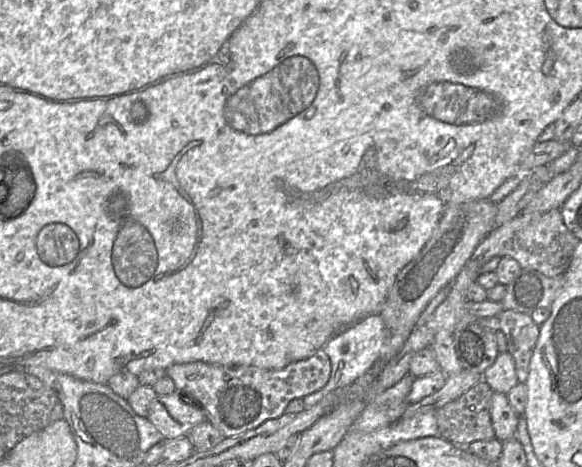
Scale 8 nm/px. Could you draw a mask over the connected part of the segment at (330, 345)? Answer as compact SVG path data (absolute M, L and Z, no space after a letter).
M378 314L367 316L348 327L343 333L332 337L322 348L331 363L330 377L322 389L303 398L305 408L314 406L323 397L337 389L349 387L360 376L364 375L382 356L382 349L387 343L387 338L387 328Z

